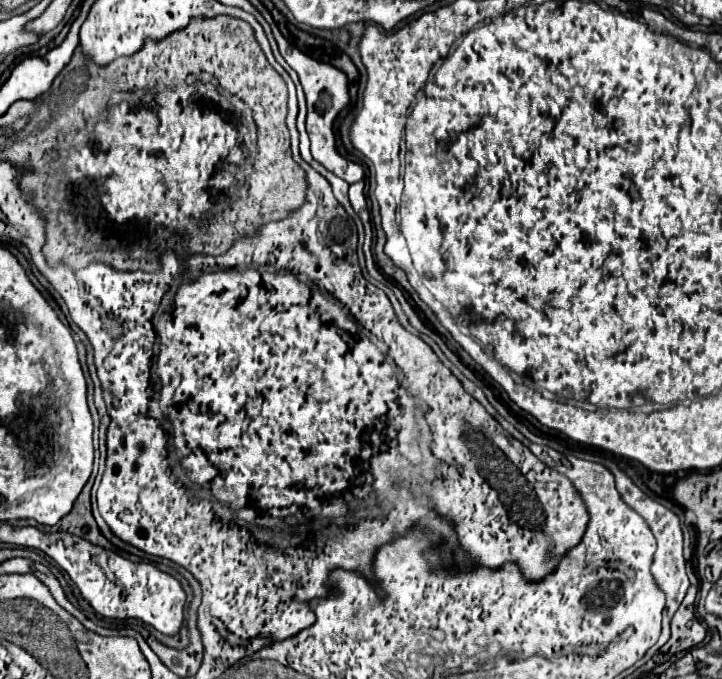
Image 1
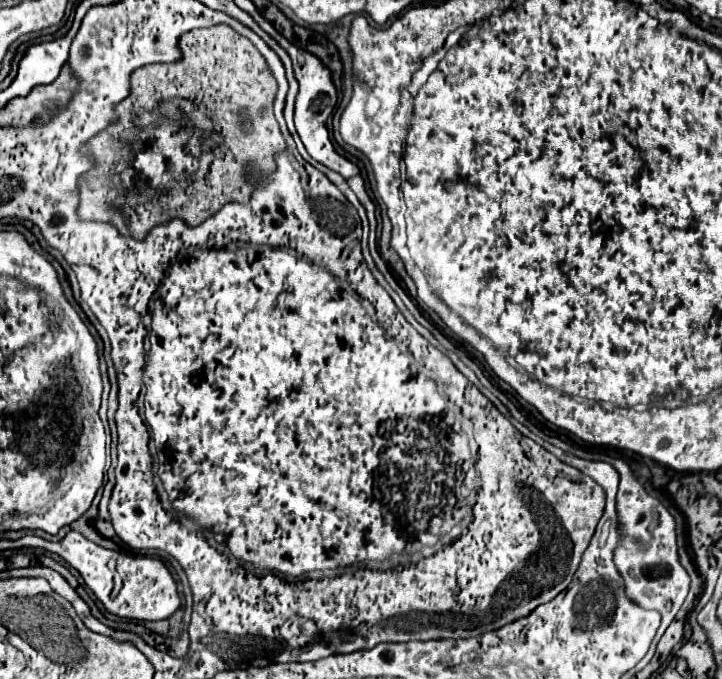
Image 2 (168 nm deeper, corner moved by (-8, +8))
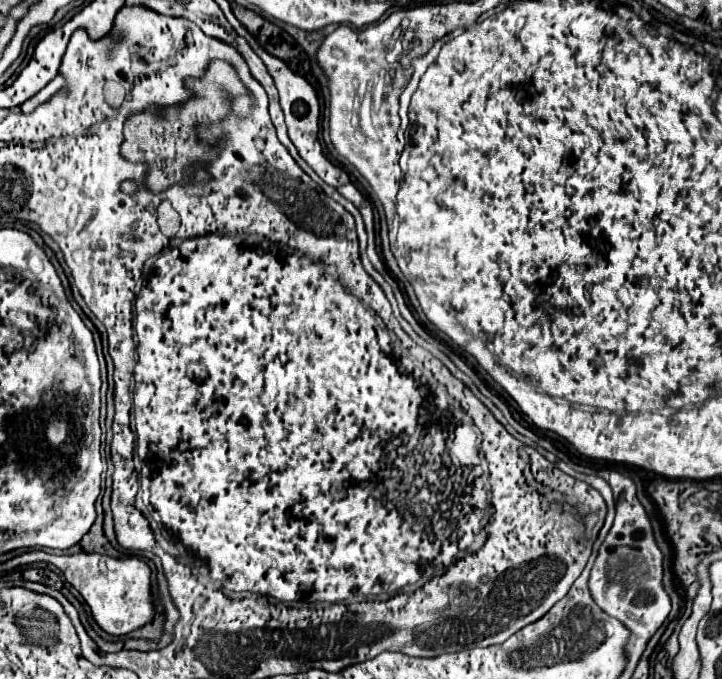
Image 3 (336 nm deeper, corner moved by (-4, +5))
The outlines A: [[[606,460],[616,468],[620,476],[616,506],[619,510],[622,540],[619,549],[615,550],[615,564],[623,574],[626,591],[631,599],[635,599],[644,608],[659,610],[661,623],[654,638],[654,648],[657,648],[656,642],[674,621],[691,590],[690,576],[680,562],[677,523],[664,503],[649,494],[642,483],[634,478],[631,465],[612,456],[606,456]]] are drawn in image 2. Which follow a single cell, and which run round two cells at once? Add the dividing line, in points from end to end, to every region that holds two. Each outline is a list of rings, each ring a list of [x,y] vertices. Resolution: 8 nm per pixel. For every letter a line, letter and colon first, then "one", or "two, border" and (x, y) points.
A: one

